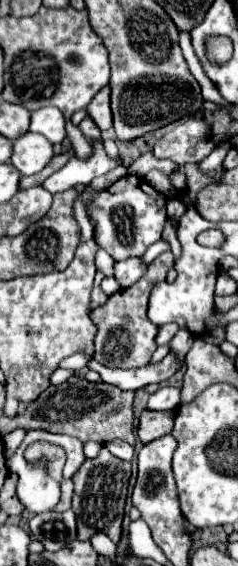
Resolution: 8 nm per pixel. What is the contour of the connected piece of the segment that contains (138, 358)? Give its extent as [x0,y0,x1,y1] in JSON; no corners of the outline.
[90,252,175,368]

